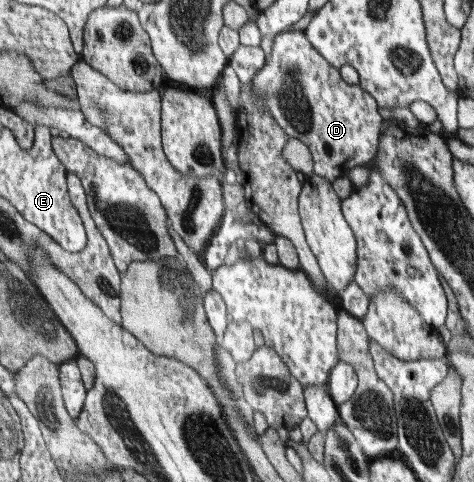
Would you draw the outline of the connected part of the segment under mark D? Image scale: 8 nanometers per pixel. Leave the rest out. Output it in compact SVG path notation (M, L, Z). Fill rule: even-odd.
M284 30L278 35L273 37L272 51L268 55L268 59L265 59L265 64L259 69L257 74L253 77L251 81L253 83L253 89L255 90L255 95L261 97L263 95L263 105L267 107L267 111L271 113L271 116L275 119L275 122L289 135L290 138L302 141L311 153L314 155L314 173L333 182L335 179L341 178L350 172L352 168L360 166L363 163L369 162L375 159L377 155L376 149L379 148L379 139L381 138L381 126L383 125L384 117L379 112L378 102L375 97L372 97L371 93L368 93L359 84L350 85L342 80L340 76L339 69L336 69L313 45L308 39L305 30L295 31L295 30Z

